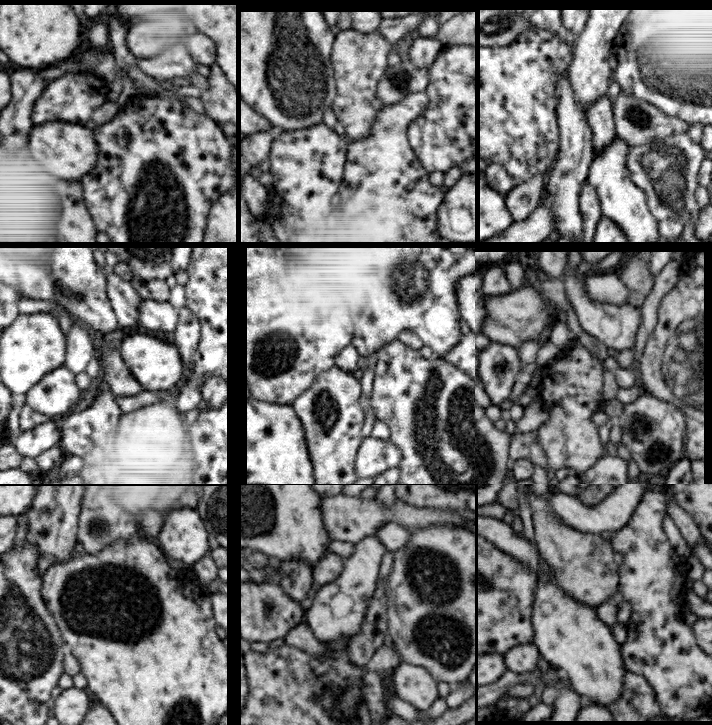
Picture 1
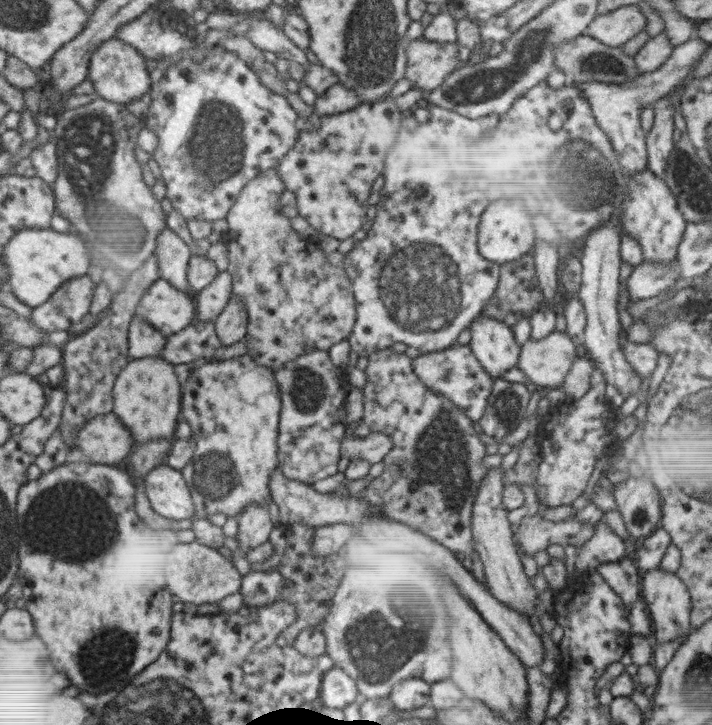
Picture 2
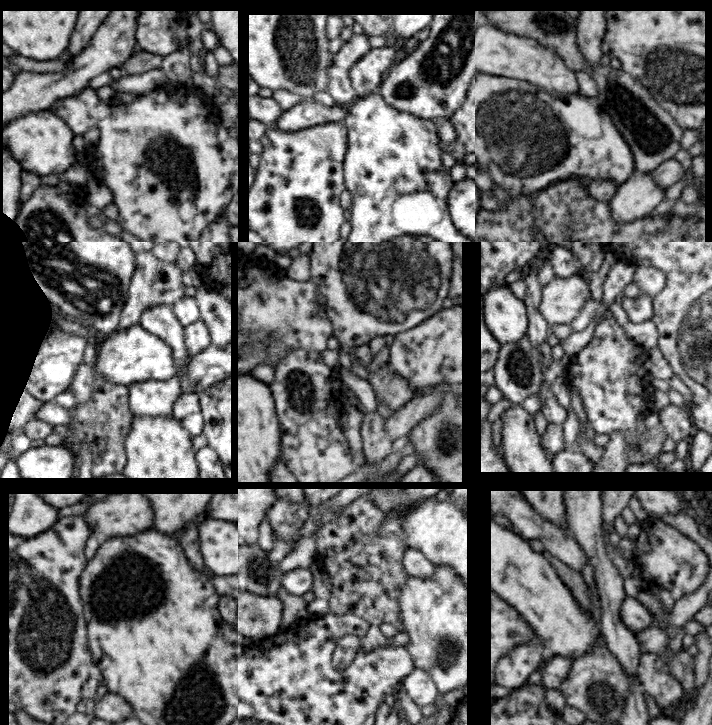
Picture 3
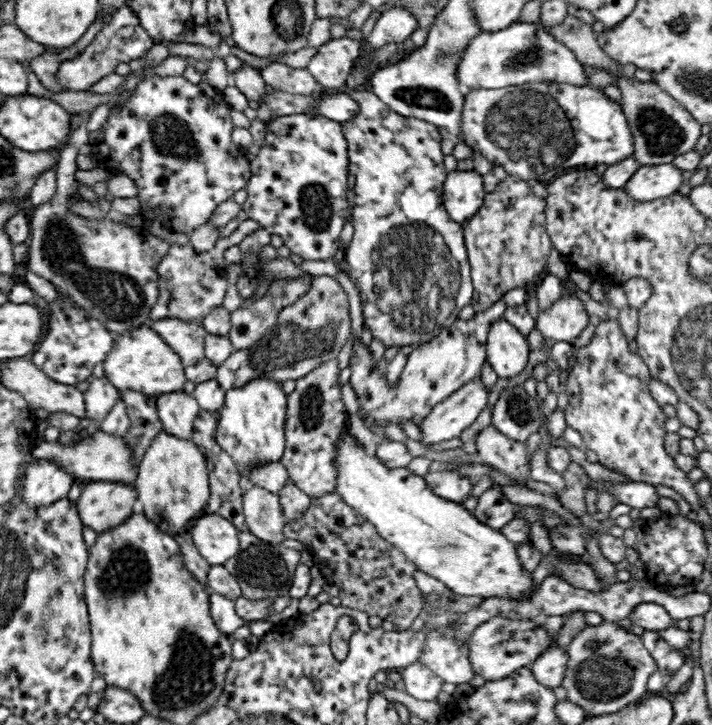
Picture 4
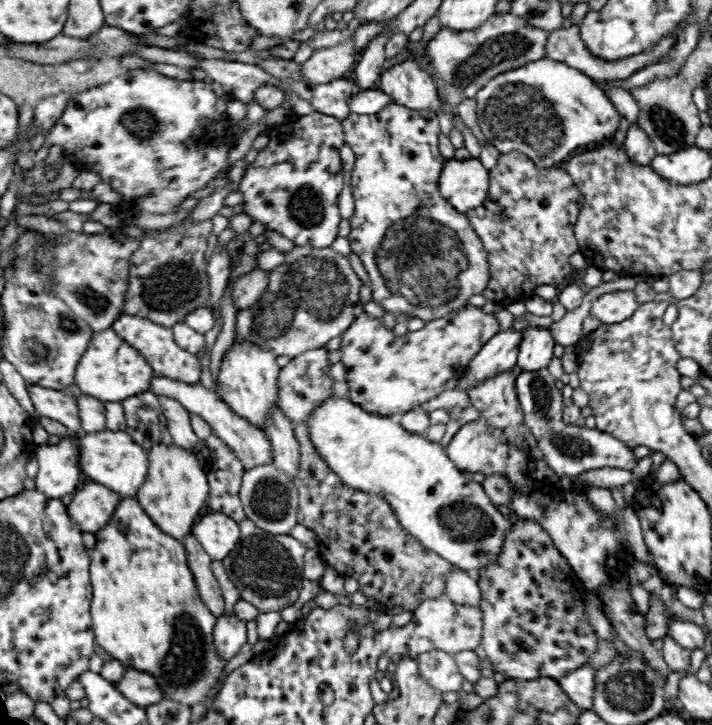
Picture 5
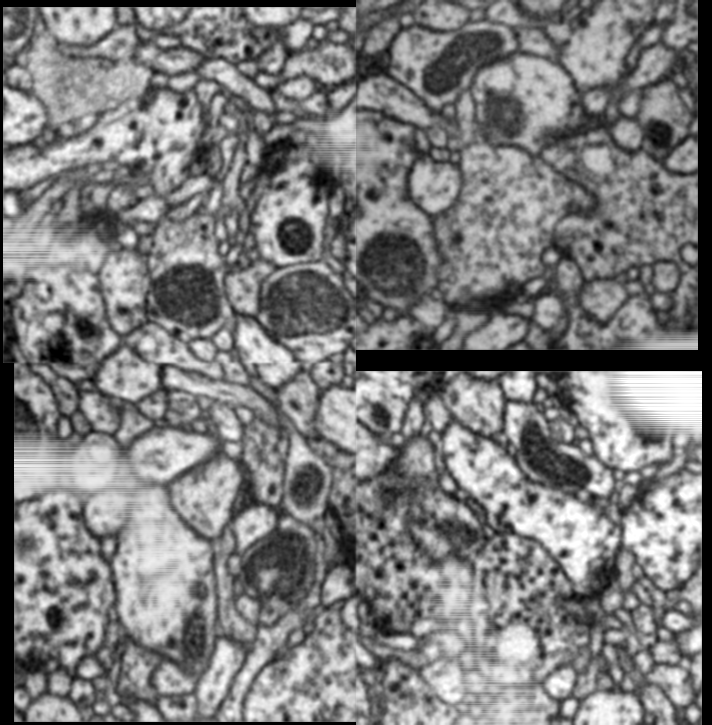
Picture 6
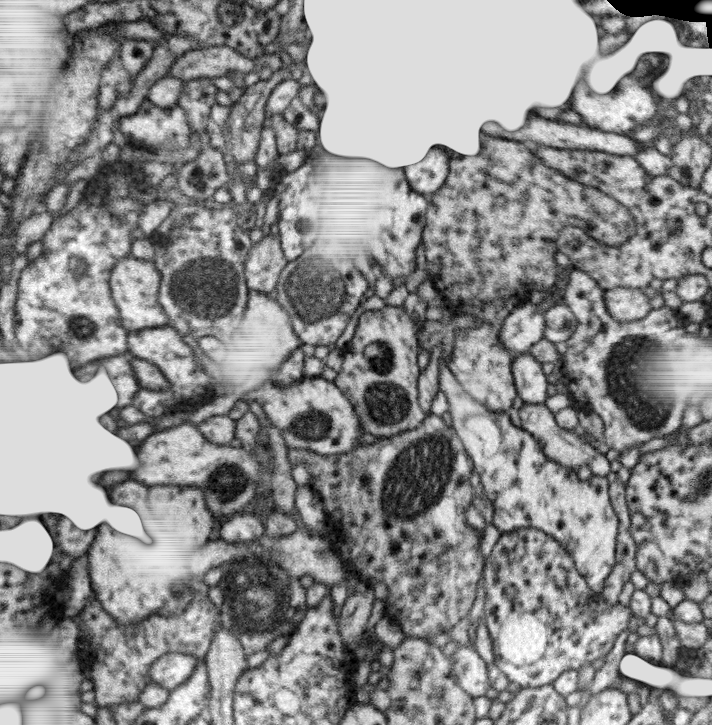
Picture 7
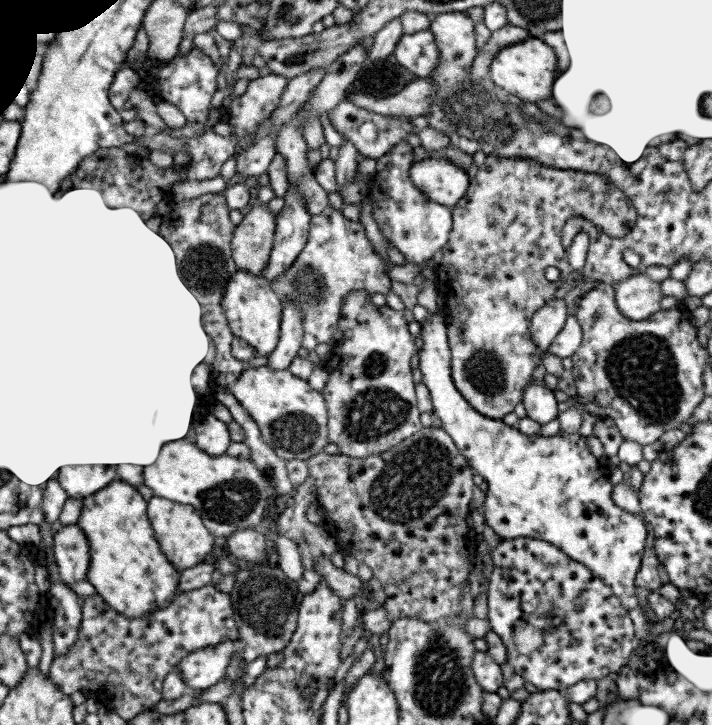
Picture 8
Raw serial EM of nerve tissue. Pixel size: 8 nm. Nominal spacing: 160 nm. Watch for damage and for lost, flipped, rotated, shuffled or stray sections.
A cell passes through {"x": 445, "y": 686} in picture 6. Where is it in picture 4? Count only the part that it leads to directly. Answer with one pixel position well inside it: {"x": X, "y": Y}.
{"x": 419, "y": 682}

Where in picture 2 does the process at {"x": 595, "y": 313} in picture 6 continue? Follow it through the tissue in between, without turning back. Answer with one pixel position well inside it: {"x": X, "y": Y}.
{"x": 545, "y": 362}

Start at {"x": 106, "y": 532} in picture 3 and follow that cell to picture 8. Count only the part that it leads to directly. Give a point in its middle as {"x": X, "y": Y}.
{"x": 72, "y": 551}

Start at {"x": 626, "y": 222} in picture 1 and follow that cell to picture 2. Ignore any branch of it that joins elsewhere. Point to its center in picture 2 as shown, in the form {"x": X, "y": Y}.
{"x": 571, "y": 172}

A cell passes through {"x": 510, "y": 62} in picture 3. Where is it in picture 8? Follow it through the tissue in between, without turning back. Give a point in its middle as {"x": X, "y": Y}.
{"x": 416, "y": 52}

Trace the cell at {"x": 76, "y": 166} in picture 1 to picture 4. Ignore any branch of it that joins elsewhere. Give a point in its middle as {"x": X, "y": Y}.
{"x": 33, "y": 123}

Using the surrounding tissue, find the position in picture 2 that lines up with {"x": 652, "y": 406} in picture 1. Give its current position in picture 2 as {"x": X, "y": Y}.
{"x": 643, "y": 471}

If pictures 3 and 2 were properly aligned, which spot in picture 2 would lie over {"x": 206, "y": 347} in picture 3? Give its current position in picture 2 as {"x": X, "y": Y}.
{"x": 220, "y": 318}

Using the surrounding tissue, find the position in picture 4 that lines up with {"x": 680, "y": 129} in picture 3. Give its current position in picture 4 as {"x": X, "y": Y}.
{"x": 688, "y": 129}

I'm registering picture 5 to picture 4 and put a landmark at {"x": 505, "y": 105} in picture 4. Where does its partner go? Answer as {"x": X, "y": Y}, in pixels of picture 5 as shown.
{"x": 495, "y": 95}

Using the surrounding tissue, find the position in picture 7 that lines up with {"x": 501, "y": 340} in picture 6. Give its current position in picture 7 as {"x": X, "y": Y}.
{"x": 505, "y": 342}

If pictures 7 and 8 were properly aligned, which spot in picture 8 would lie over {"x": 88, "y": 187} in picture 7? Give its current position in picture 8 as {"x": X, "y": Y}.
{"x": 89, "y": 177}

